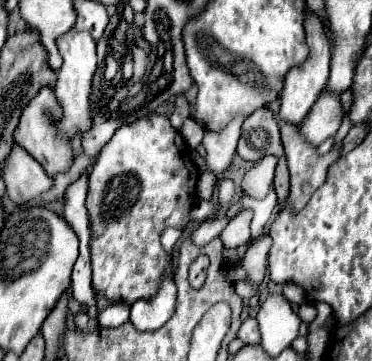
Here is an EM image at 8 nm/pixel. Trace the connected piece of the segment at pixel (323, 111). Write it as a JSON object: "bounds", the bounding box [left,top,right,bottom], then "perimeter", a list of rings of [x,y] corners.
{"bounds":[299,90,343,146],"perimeter":[[[323,90],[307,114],[307,118],[299,126],[299,134],[305,138],[307,144],[319,146],[323,140],[333,138],[343,120],[343,106],[339,94]]]}

